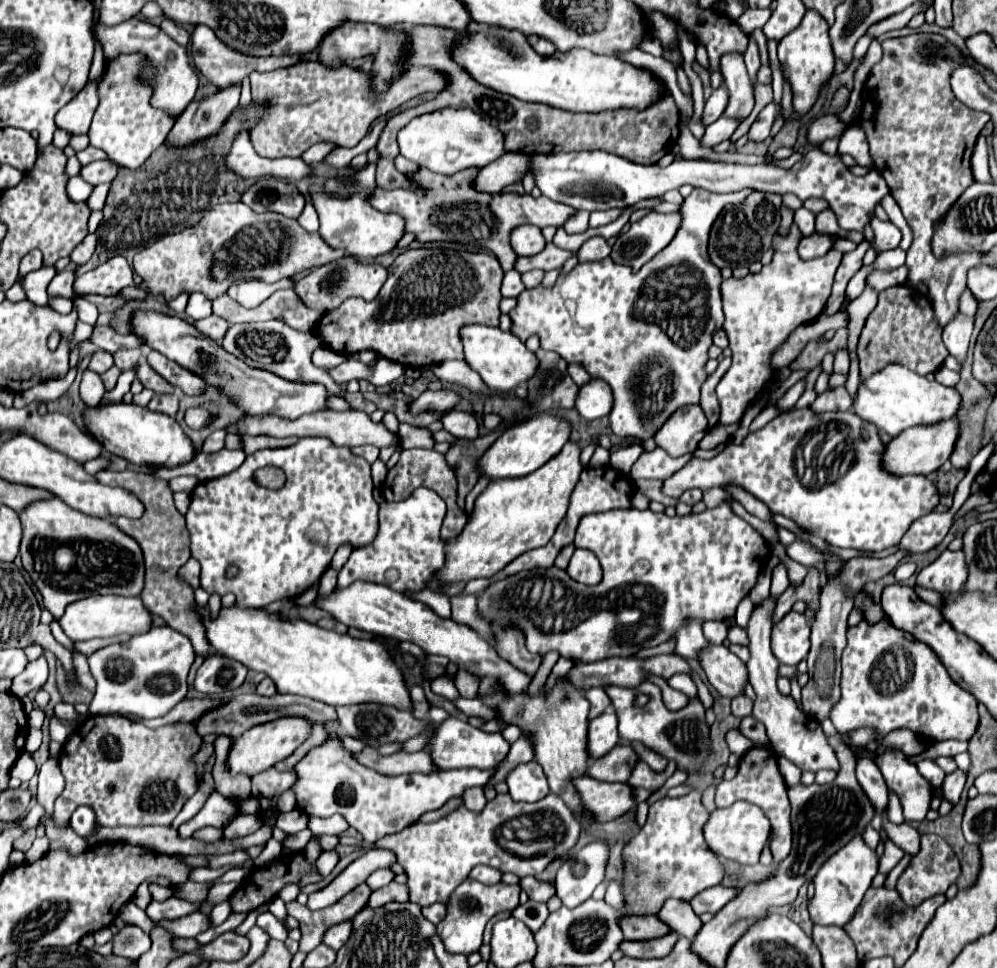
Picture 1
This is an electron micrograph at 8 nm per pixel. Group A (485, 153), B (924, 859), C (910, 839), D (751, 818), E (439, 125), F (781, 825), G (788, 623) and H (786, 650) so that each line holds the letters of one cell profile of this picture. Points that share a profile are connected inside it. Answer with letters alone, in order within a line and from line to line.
A E
B
C
D
F
G H

